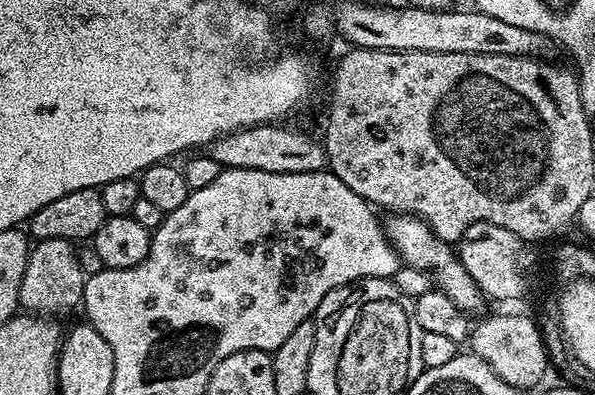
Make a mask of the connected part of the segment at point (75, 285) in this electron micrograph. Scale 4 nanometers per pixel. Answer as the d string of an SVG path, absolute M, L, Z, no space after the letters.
M68 240L35 241L31 245L24 268L24 280L20 284L18 300L21 309L38 316L66 314L73 306L77 307L81 303L87 277L81 270L75 243Z

